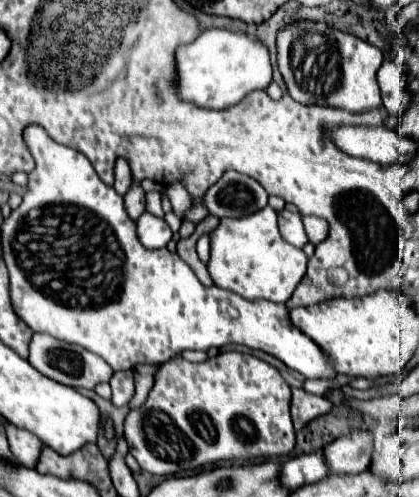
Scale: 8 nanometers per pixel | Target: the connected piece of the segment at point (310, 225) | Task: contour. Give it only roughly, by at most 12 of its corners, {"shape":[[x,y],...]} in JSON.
{"shape":[[305,216],[303,226],[311,244],[327,238],[329,224],[319,216]]}

